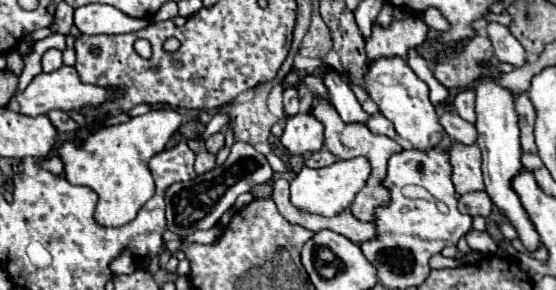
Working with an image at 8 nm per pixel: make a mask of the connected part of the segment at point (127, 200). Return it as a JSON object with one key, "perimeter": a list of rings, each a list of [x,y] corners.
{"perimeter":[[[151,109],[145,115],[131,117],[127,123],[97,129],[83,145],[67,141],[59,145],[57,155],[65,165],[65,177],[73,185],[91,187],[99,195],[95,219],[105,227],[121,227],[133,221],[139,209],[153,197],[155,183],[147,169],[153,155],[165,149],[171,135],[181,127],[183,117],[173,109]]]}

